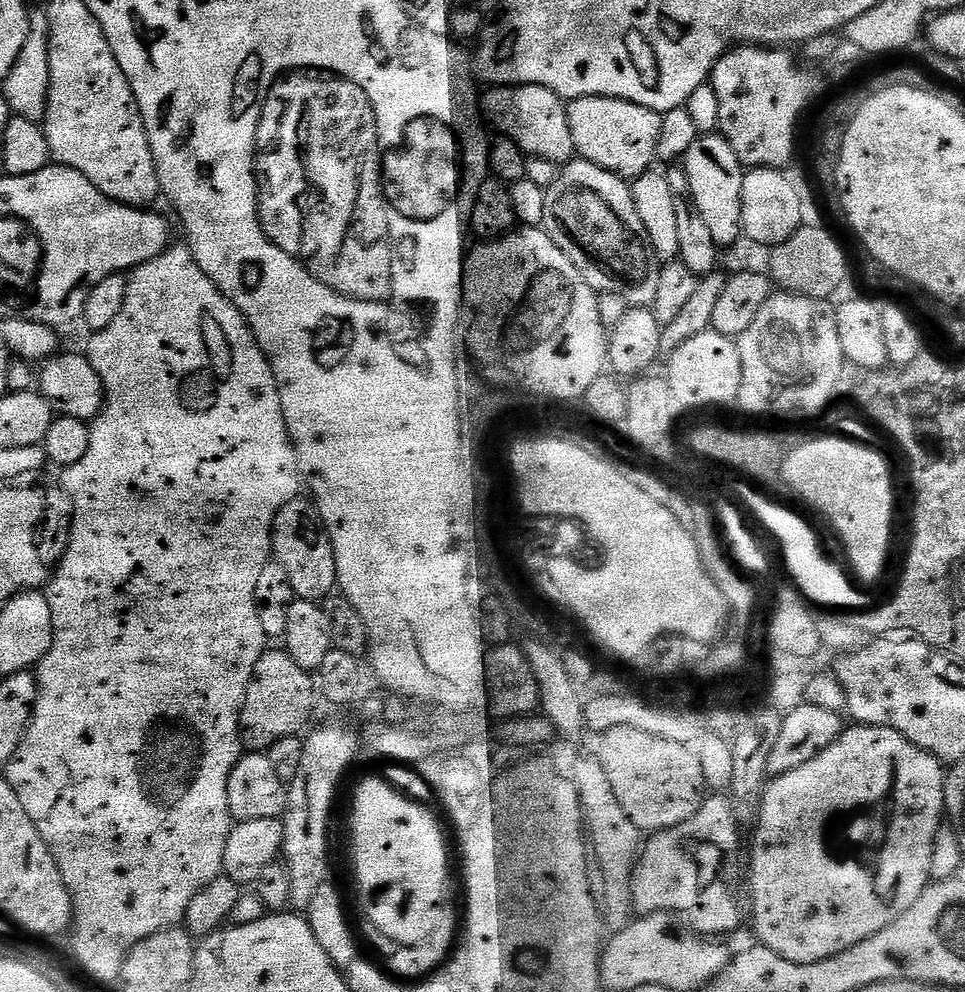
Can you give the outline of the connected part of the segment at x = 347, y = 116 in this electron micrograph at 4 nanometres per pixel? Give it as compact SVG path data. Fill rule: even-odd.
M292 76L292 80L276 84L276 92L272 92L268 108L264 108L264 124L260 124L260 176L264 176L264 213L260 216L260 225L283 252L292 252L295 248L293 236L295 251L308 273L339 296L379 304L391 297L392 240L388 238L388 228L384 228L384 204L380 204L380 188L376 188L376 124L372 124L372 108L368 108L368 100L364 100L360 88L352 88L352 84L344 84L344 80L320 80L320 76ZM272 152L284 152L284 156L276 156L276 164L272 164ZM264 156L268 156L268 176L264 176Z

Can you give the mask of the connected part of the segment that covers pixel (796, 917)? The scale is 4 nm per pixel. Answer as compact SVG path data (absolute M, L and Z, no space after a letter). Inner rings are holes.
M848 726L833 744L826 746L826 750L810 758L810 762L775 777L762 793L758 819L754 824L756 837L752 840L752 916L756 919L759 943L774 950L774 954L782 954L782 958L790 958L790 962L809 964L830 958L834 954L842 954L842 950L850 950L850 946L858 946L858 942L878 934L878 930L894 922L898 914L910 910L910 906L914 906L922 890L930 883L930 854L936 831L941 828L942 817L945 815L945 775L941 761L918 745L911 744L905 736L892 728Z

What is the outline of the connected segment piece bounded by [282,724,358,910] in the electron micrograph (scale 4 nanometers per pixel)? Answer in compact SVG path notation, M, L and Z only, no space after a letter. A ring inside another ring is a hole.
M324 724L321 728L314 728L307 733L304 740L298 774L294 774L294 778L287 785L288 807L282 817L282 860L288 865L291 907L296 910L307 910L310 898L314 898L318 886L322 886L329 879L328 815L332 812L332 799L336 796L336 787L356 756L356 744L358 748L357 733L355 736L344 724Z

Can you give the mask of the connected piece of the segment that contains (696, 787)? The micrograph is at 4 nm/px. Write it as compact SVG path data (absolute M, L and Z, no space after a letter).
M618 726L603 733L598 757L610 780L613 792L625 810L627 818L645 833L662 832L665 828L673 828L686 822L700 809L706 799L706 785L702 774L702 762L699 751L695 747L678 742L670 742L666 738L656 738L654 734L646 734L643 730L634 730L630 726Z

